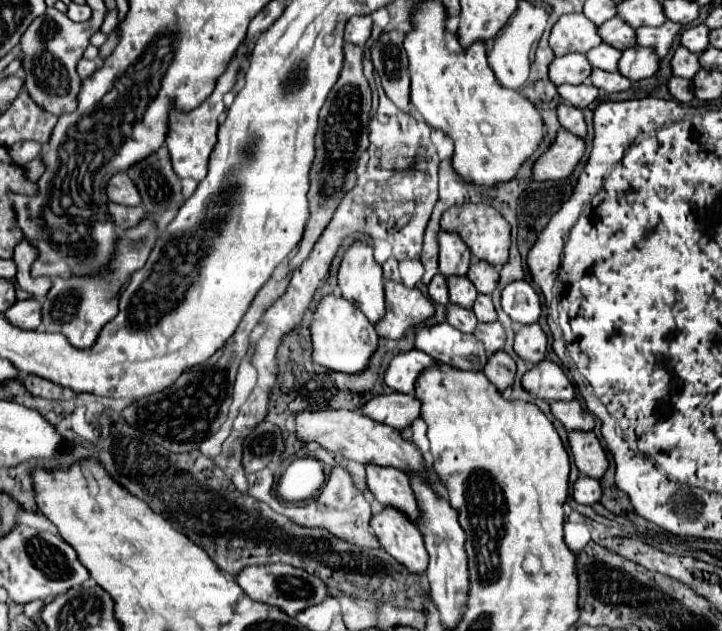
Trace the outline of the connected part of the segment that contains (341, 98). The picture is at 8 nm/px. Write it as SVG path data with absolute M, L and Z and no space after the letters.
M345 43L343 71L321 109L319 129L315 135L317 155L315 155L313 169L311 169L311 189L309 189L311 217L307 221L299 251L289 261L289 271L297 269L297 265L301 265L301 261L305 261L305 257L311 253L315 241L323 233L325 225L331 221L337 205L341 203L341 197L345 197L345 193L349 189L353 189L353 185L357 183L357 175L355 175L357 161L359 161L359 155L363 151L367 151L367 147L369 147L369 139L367 139L369 111L371 111L371 89L363 75L363 51L359 45Z

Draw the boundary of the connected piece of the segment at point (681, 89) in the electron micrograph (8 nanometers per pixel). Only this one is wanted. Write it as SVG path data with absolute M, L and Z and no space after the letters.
M671 77L667 81L667 89L671 93L673 99L681 101L681 103L691 103L695 97L693 97L693 85L691 85L691 79L679 79L679 77Z

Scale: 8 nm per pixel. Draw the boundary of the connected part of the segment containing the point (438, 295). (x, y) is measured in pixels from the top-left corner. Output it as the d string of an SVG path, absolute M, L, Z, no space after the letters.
M435 275L429 283L429 295L439 305L449 305L449 293L447 293L447 279L443 275Z

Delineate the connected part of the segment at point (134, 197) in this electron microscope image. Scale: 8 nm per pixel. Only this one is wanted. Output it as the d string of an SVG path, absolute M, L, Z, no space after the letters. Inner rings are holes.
M115 173L107 181L105 191L107 191L109 201L115 201L115 203L121 203L121 205L139 205L141 203L137 187L133 185L133 181L129 181L129 177L125 177L125 173Z

